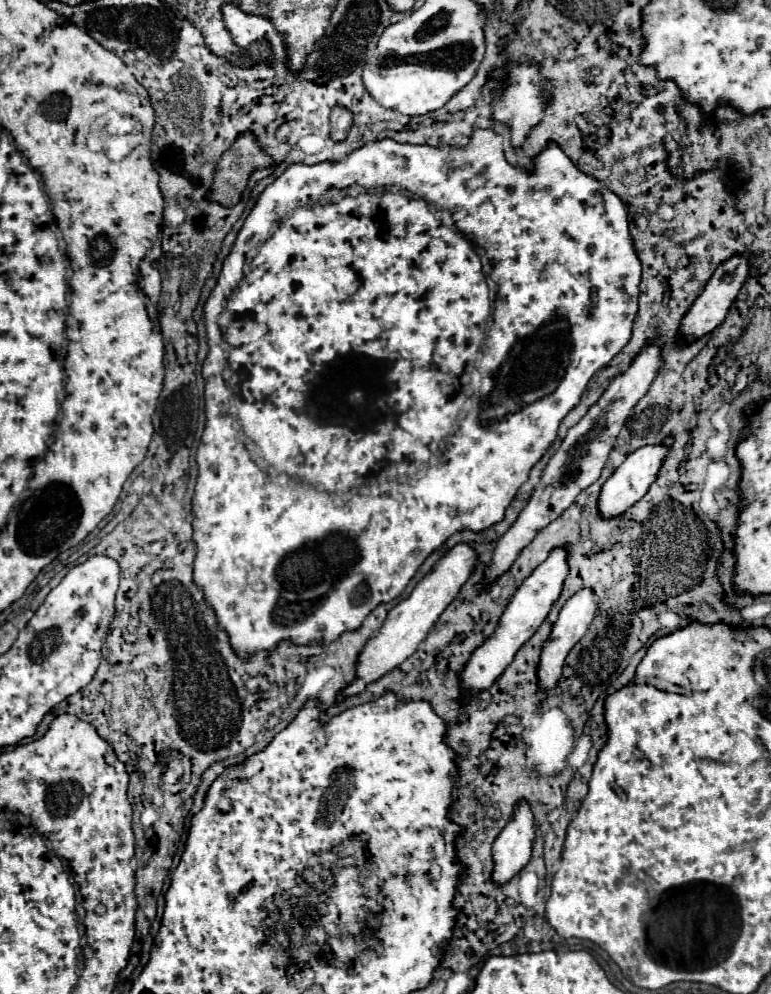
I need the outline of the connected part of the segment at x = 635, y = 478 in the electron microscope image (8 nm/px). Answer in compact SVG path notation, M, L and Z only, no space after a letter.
M665 436L663 442L651 444L651 446L641 446L641 448L637 448L635 452L631 452L625 458L625 462L603 484L603 490L601 490L601 496L599 496L599 512L601 512L601 516L605 516L605 518L619 516L629 506L633 506L637 500L641 500L647 494L649 486L657 480L657 472L663 466L667 454L669 454L669 446L673 446L673 438L671 436Z

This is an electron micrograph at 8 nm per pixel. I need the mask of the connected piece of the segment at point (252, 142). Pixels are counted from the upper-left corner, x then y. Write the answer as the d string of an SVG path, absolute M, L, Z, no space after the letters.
M243 132L221 156L209 198L223 206L235 206L241 200L253 170L269 166L273 166L273 158L261 150L251 132Z

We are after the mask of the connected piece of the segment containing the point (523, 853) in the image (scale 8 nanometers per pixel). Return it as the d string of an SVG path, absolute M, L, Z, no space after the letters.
M527 800L517 802L513 818L499 832L493 844L493 880L497 884L509 882L531 858L531 846L535 840L535 818Z

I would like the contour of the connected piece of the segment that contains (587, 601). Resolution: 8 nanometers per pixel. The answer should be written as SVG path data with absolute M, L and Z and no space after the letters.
M581 588L579 592L575 592L565 602L565 606L559 612L557 622L553 624L553 632L551 632L549 640L545 642L543 652L541 652L541 662L539 662L539 670L537 670L537 678L539 678L539 688L541 690L549 690L549 688L553 688L557 684L557 680L561 676L561 668L563 668L565 656L585 636L595 612L597 612L597 600L595 600L595 594L593 594L591 588Z

